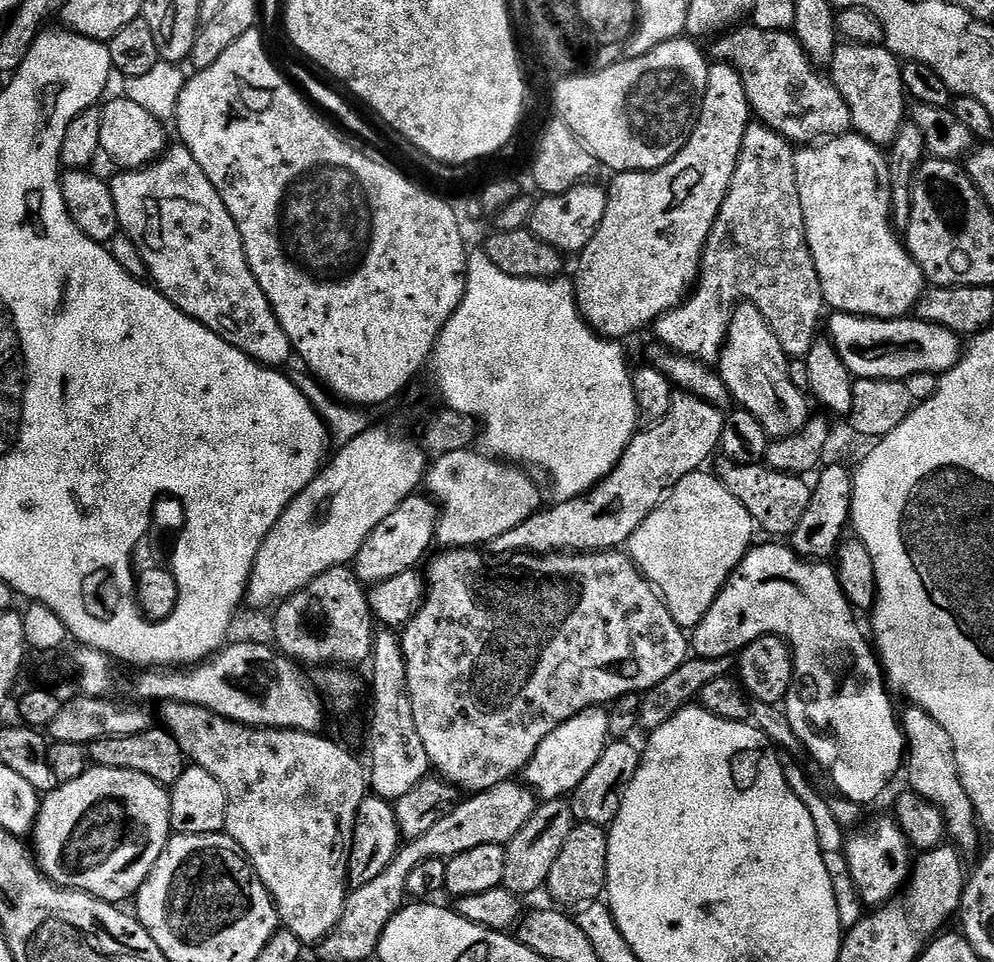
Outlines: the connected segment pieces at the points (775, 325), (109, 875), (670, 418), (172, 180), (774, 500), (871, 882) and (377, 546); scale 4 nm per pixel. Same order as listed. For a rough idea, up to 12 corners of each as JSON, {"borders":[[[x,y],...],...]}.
{"borders":[[[749,123],[669,352],[715,365],[734,306],[807,356],[826,305],[793,145]],[[92,766],[41,799],[51,884],[119,905],[172,835],[170,792]],[[673,395],[618,466],[541,507],[493,557],[610,552],[721,447],[725,413]],[[183,142],[111,177],[156,291],[265,368],[294,356]],[[721,459],[718,475],[772,538],[791,537],[807,479]],[[892,818],[847,837],[842,859],[868,906],[889,903],[914,863]],[[406,497],[354,561],[371,586],[413,571],[433,547],[437,505]]]}

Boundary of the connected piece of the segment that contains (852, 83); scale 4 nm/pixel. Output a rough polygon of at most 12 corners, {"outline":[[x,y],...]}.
{"outline":[[841,43],[832,85],[853,129],[890,146],[910,100],[886,46]]}

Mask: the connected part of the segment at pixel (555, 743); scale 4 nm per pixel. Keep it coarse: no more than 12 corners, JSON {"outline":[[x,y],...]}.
{"outline":[[608,714],[562,722],[522,771],[541,801],[567,797],[609,743]]}

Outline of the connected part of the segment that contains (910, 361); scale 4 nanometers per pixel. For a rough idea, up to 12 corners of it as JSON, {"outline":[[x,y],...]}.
{"outline":[[838,311],[827,335],[853,377],[943,374],[961,337],[919,318]]}

